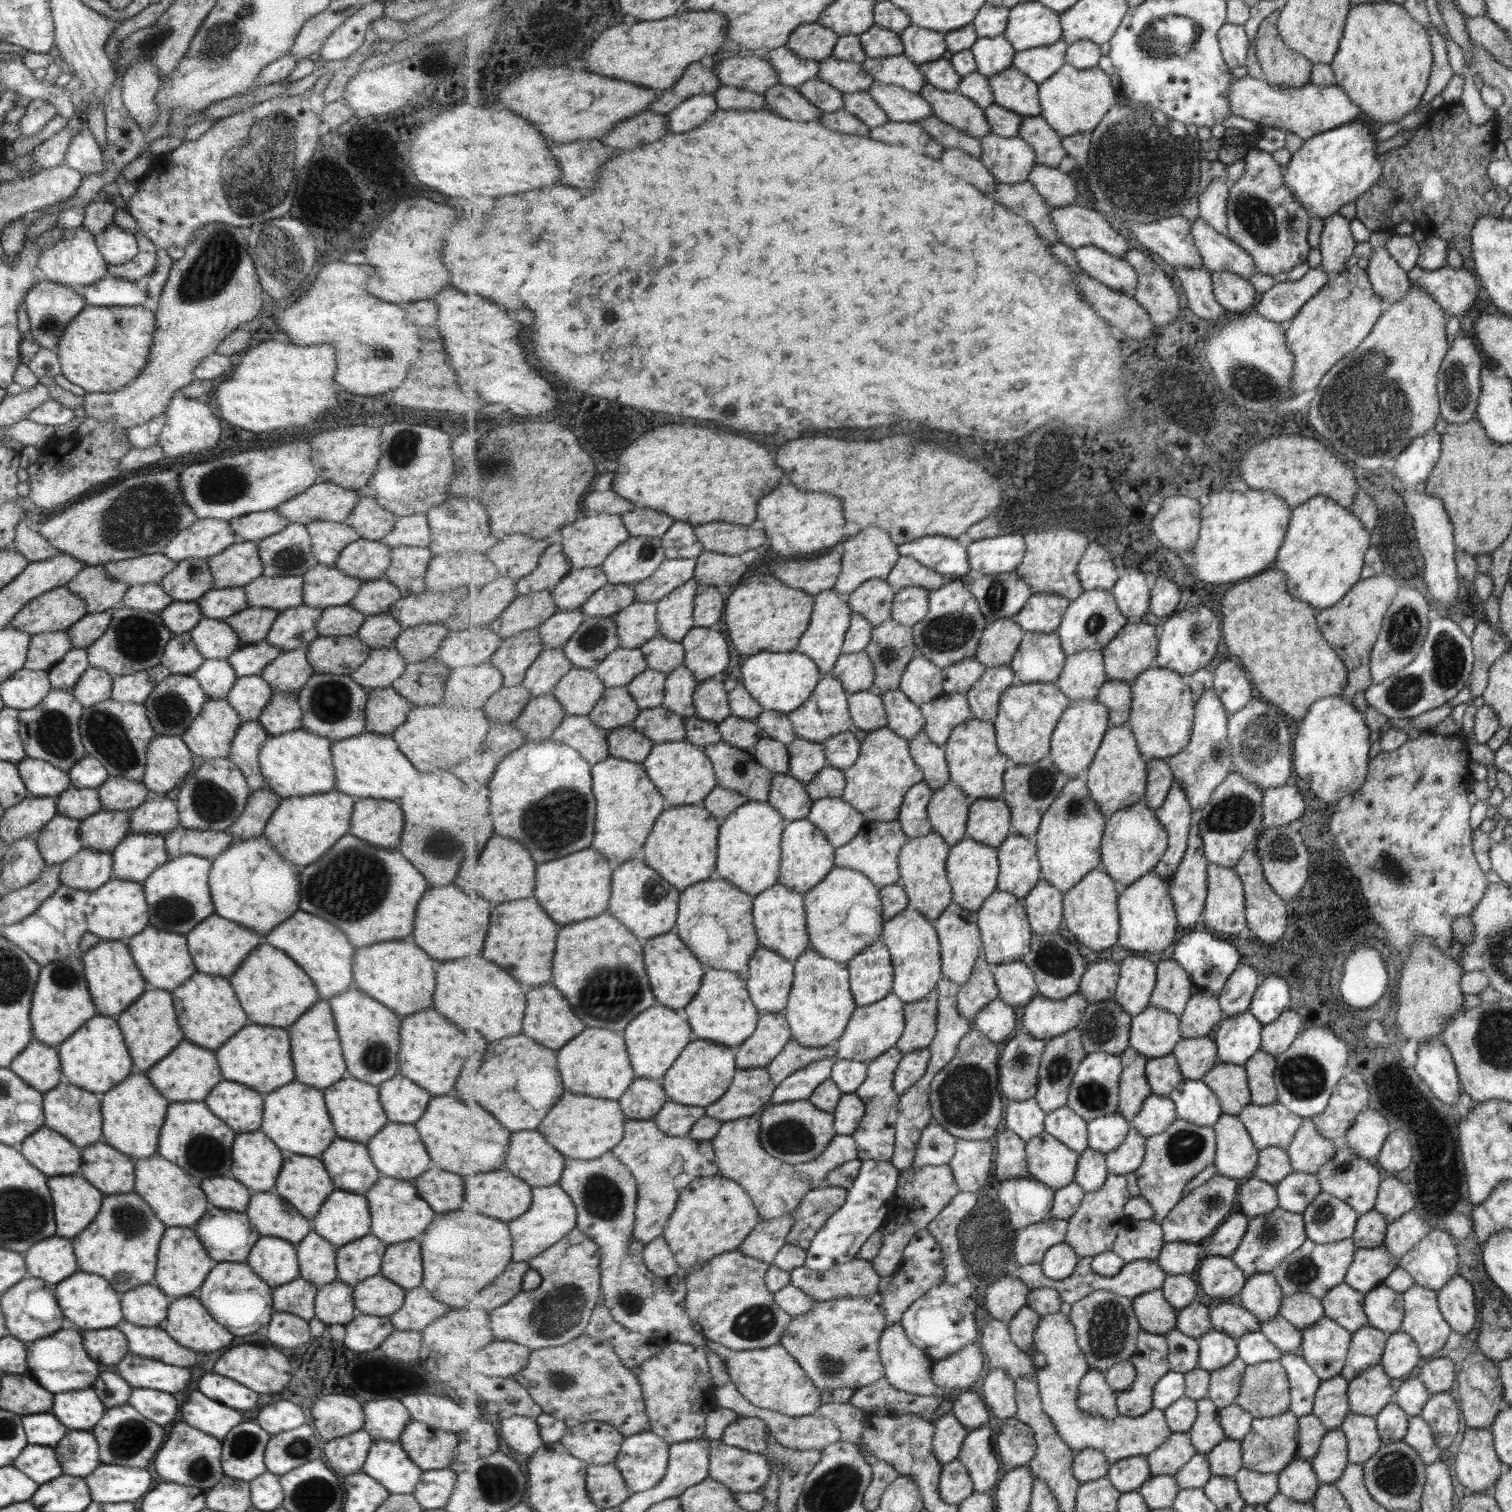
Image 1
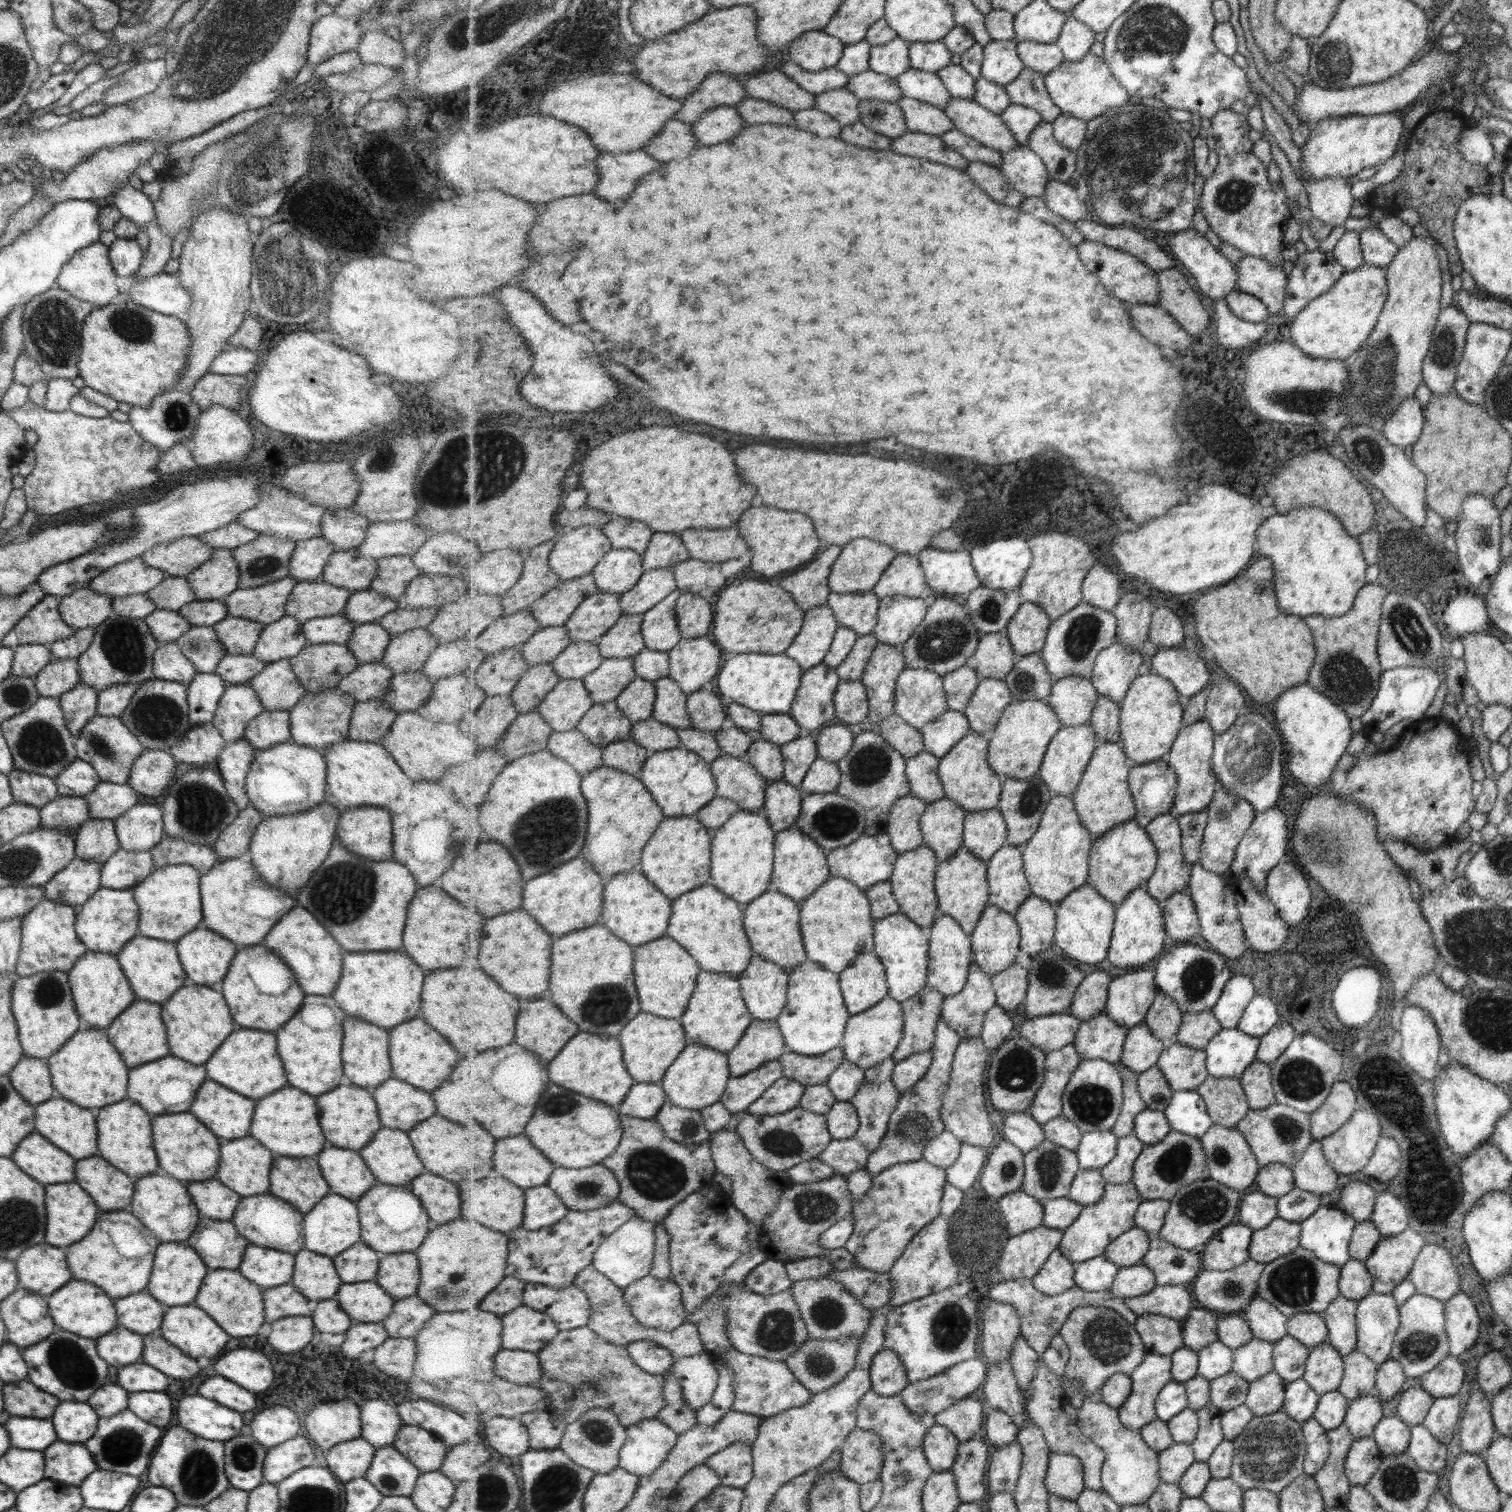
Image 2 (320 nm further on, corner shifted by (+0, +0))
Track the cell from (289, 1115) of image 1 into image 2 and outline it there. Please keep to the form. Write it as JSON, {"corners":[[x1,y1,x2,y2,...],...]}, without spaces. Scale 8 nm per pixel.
{"corners":[[281,1088,257,1100,249,1134,267,1150,279,1156,291,1156,291,1158,317,1154,325,1146,325,1140,317,1124,317,1108,313,1104,313,1098,295,1088]]}

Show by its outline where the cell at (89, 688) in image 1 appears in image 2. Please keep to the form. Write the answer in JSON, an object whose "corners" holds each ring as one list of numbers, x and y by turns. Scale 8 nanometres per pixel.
{"corners":[[79,681,71,690,57,698,71,739,77,739,83,726,96,715,96,696,95,690]]}

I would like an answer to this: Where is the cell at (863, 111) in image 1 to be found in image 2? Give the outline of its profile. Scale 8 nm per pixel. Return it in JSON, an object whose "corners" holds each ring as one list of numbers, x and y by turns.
{"corners":[[869,98,860,101,860,109,861,122,879,134,895,139,909,130,905,113,897,103]]}

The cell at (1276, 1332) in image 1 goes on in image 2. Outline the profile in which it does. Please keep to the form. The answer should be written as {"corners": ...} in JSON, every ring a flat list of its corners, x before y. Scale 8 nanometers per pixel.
{"corners":[[1288,1334,1272,1343,1272,1346,1272,1370,1285,1383,1302,1378,1309,1348]]}

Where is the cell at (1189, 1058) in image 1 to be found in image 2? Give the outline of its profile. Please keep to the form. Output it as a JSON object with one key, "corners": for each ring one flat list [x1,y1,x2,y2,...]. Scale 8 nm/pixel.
{"corners":[[1168,1043,1157,1065,1168,1078,1174,1091,1195,1091,1210,1075,1207,1060,1208,1054,1205,1050,1181,1043]]}

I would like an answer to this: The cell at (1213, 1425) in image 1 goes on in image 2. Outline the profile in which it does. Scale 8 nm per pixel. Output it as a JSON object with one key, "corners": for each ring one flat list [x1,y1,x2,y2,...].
{"corners":[[1211,1402,1196,1413,1200,1415,1200,1432,1191,1445,1197,1461,1208,1462,1217,1447,1225,1440,1222,1426,1224,1410]]}

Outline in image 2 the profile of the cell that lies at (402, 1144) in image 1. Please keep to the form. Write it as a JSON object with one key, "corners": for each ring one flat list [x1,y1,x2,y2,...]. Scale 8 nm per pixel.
{"corners":[[383,1126,375,1132,367,1146,359,1150,359,1156,378,1184,403,1186,425,1172,419,1159,413,1156,407,1136]]}

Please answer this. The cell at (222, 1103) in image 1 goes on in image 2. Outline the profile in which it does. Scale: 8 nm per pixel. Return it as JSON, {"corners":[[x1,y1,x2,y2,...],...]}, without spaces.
{"corners":[[205,1078,194,1094,193,1102,188,1108,191,1113,211,1134,221,1141,232,1141,247,1136,251,1114,253,1114,253,1100,243,1098,236,1092,223,1088,220,1084]]}

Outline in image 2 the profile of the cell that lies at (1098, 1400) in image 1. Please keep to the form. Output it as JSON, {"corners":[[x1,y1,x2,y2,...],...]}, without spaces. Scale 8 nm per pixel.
{"corners":[[1100,1392,1085,1396,1078,1409,1078,1422,1083,1434,1097,1443,1106,1454,1102,1469,1102,1490,1121,1506,1147,1504,1164,1480,1160,1475,1160,1453,1144,1441,1137,1430,1129,1430,1121,1422,1120,1409,1109,1406]]}

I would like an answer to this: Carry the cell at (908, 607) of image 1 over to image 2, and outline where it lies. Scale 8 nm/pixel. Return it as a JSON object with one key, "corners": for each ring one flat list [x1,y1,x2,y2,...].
{"corners":[[885,597,880,601,879,622,874,633,880,643,903,646,924,621,928,610,922,598]]}

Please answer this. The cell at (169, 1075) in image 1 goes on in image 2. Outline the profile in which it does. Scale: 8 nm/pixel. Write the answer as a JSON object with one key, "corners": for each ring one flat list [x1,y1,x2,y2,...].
{"corners":[[167,1055,128,1069,126,1098,140,1106,148,1115,177,1114,188,1112,198,1086,206,1078,201,1066,191,1066,188,1062]]}

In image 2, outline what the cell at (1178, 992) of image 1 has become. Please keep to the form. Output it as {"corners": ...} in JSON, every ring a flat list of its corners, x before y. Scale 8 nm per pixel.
{"corners":[[1159,991,1144,1023,1149,1025,1157,1038,1170,1043,1179,1033,1184,1015,1185,1012,1180,1009,1175,998]]}

